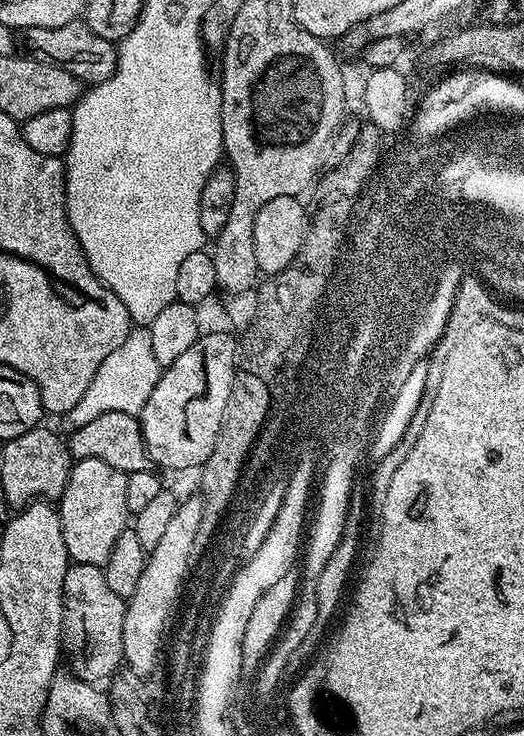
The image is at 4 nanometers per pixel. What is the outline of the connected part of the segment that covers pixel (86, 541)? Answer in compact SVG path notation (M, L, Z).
M86 458L75 461L69 472L65 490L58 499L62 542L66 542L69 561L73 564L89 564L104 567L106 558L118 534L129 527L130 513L126 506L126 478L128 473L114 470L98 458Z

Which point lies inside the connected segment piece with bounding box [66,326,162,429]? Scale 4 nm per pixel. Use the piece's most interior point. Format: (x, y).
(128, 375)

